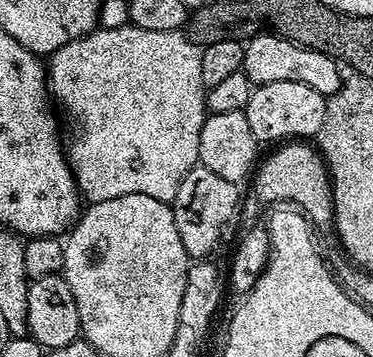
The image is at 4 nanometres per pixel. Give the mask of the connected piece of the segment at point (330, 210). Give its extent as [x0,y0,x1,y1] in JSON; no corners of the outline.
[254,141,335,228]

